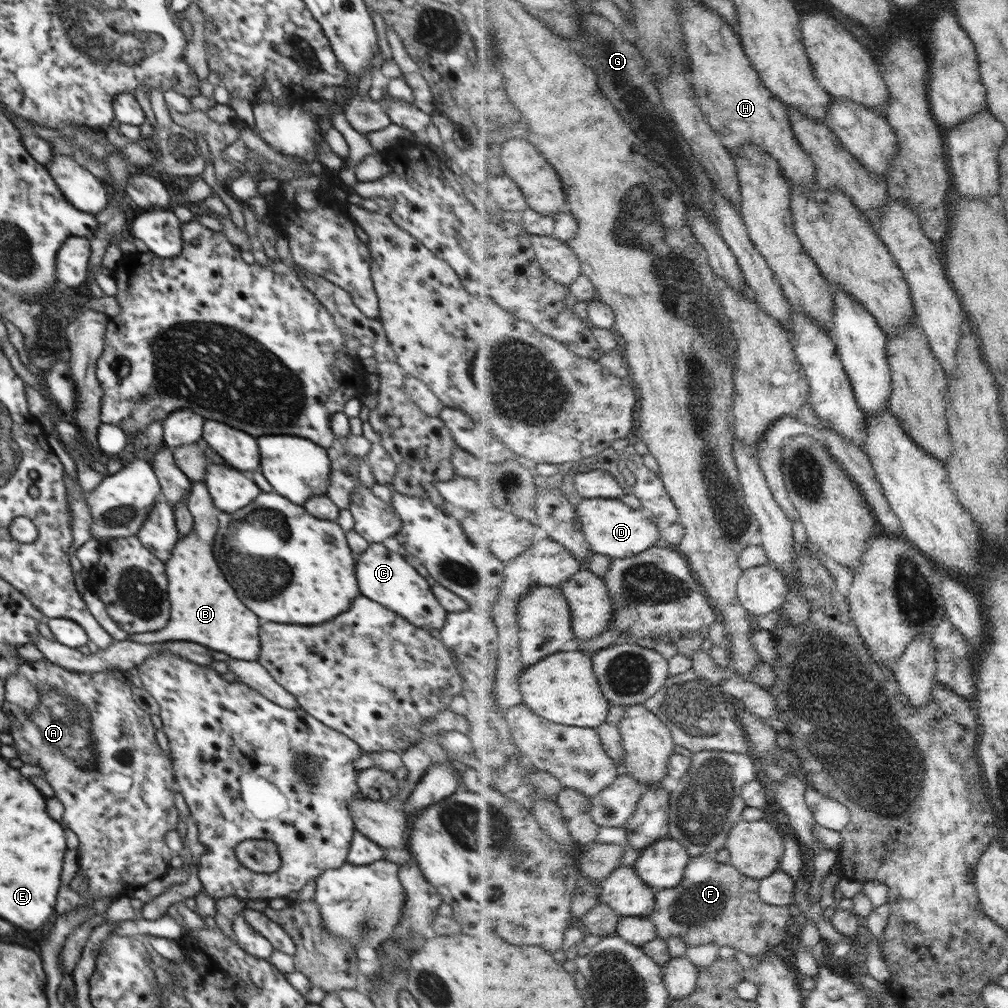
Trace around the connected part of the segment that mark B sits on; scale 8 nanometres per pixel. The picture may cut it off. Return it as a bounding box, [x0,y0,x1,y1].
[128,482,261,661]

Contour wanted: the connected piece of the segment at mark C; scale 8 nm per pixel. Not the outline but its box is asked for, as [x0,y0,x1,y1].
[356,543,447,631]

